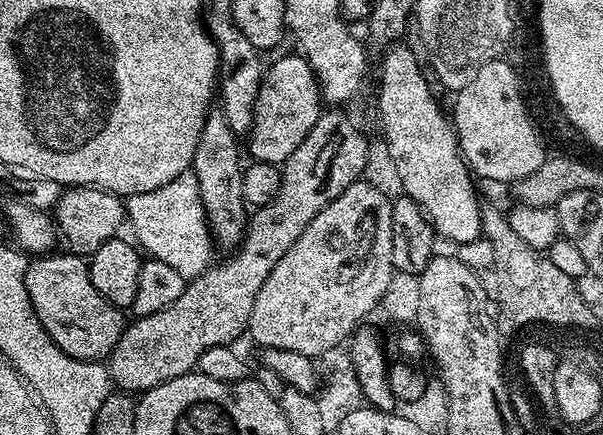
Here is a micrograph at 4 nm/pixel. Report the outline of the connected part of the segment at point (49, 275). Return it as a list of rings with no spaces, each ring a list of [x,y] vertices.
[[[69,251],[58,252],[35,256],[26,267],[24,287],[28,287],[28,299],[36,311],[36,319],[40,319],[52,343],[72,355],[72,359],[102,361],[109,358],[128,324],[127,318],[122,318],[125,317],[123,310],[110,305],[104,295],[92,287],[87,258]]]

